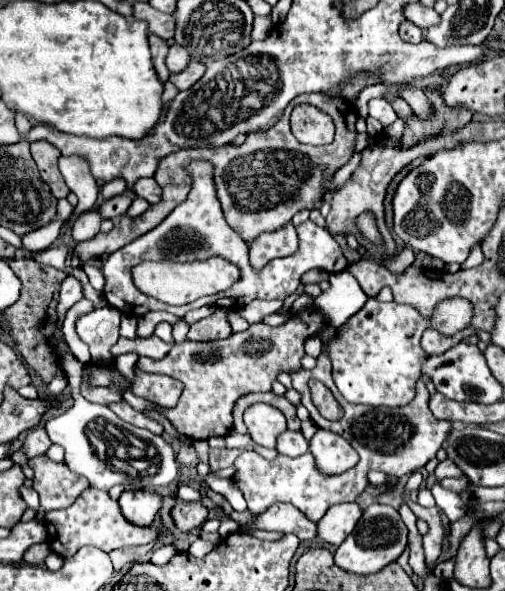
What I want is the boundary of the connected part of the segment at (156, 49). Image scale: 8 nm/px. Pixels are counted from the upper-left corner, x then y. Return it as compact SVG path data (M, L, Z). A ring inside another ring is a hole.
M149 33L149 49L151 49L151 55L153 55L151 61L153 61L153 67L157 71L157 77L159 77L161 83L165 83L169 79L169 71L165 67L165 55L167 55L169 45L161 37Z

